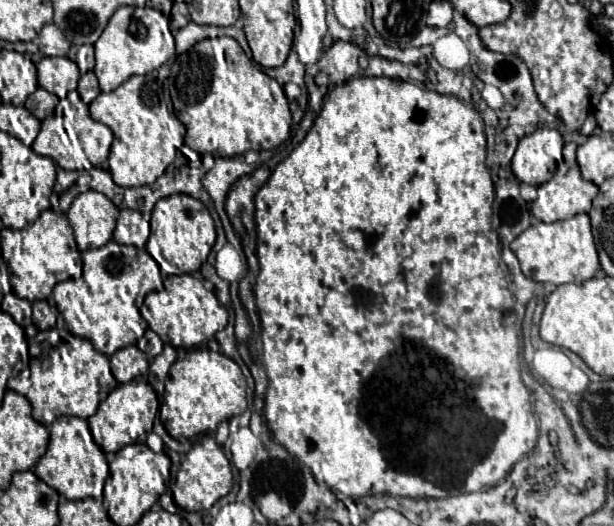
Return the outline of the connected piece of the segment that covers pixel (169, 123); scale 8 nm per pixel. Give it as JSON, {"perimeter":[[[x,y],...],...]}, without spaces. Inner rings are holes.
{"perimeter":[[[159,71],[143,77],[131,77],[115,91],[101,93],[89,105],[89,111],[95,121],[105,123],[115,135],[109,153],[109,171],[113,181],[121,187],[155,183],[183,145],[185,127],[173,113],[173,105],[165,89],[165,77],[161,77]]]}

